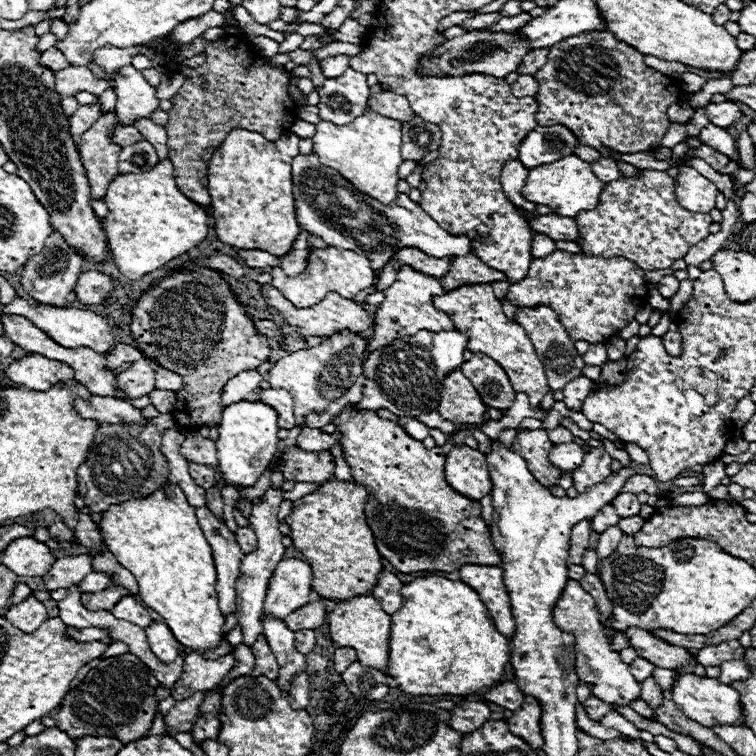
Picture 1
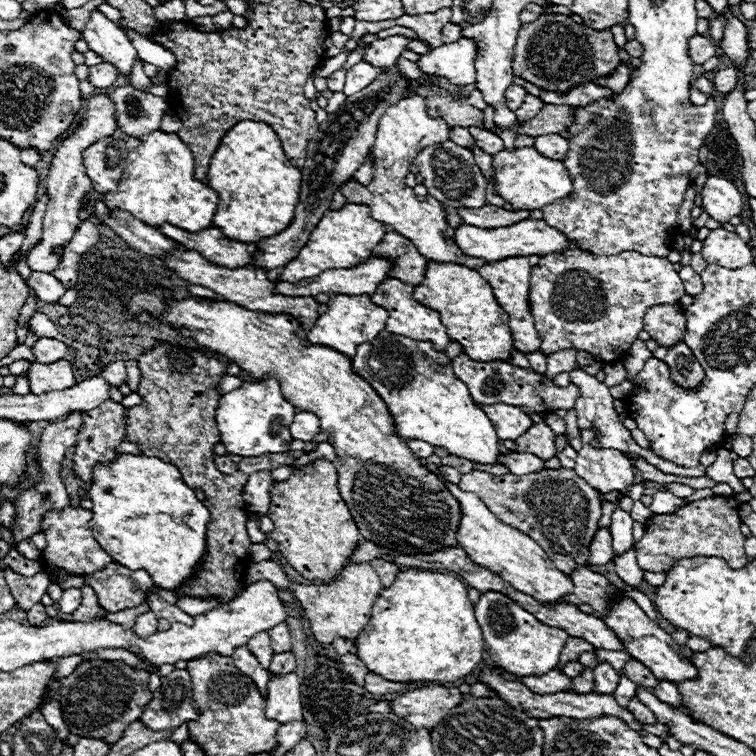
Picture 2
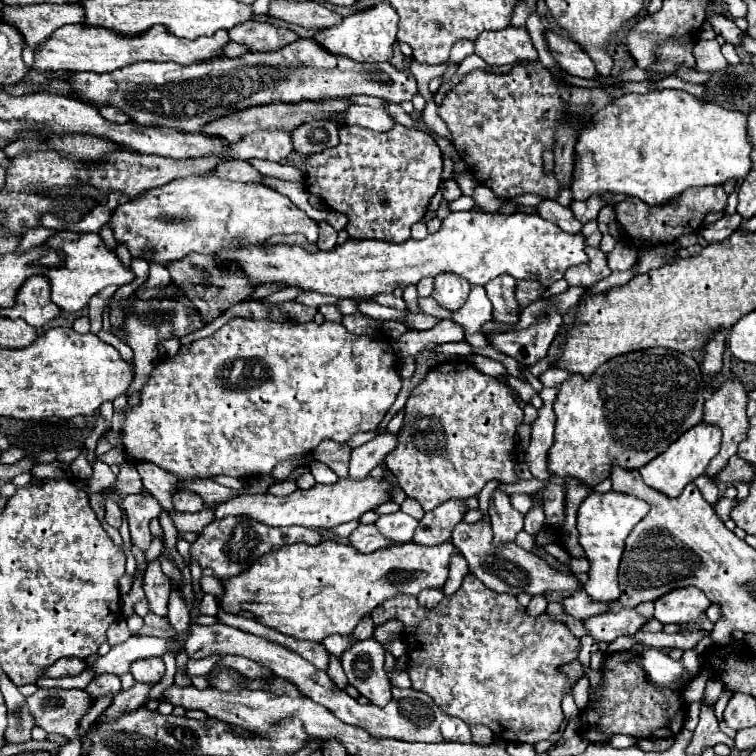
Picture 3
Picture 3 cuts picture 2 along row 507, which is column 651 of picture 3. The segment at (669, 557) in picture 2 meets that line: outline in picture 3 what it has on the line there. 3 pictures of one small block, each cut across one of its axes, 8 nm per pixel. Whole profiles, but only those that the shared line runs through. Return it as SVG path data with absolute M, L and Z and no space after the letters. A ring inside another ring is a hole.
M630 650L606 656L600 694L602 698L598 702L590 702L590 706L580 714L580 732L590 742L608 742L612 734L630 734L634 738L670 738L684 726L686 710L680 706L680 688L652 684L638 654Z

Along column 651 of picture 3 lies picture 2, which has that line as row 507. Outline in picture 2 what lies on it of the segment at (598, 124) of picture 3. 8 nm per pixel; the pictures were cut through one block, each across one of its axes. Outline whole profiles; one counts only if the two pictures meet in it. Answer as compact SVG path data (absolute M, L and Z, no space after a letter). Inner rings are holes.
M120 454L114 462L96 464L94 480L90 484L90 500L94 518L90 520L90 530L102 548L114 558L114 562L126 566L128 570L146 570L158 588L176 592L180 590L194 572L202 566L206 556L206 530L210 512L196 498L194 490L188 488L180 476L180 470L160 458Z

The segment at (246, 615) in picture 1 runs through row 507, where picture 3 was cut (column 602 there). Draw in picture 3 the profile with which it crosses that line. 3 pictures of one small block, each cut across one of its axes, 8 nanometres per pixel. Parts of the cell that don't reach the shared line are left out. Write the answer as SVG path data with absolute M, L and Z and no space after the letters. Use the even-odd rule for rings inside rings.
M586 246L586 254L588 254L588 262L580 264L580 266L572 266L566 272L566 282L570 286L584 286L584 288L592 288L596 286L602 278L606 278L610 274L610 268L606 264L606 254L600 248L590 248Z

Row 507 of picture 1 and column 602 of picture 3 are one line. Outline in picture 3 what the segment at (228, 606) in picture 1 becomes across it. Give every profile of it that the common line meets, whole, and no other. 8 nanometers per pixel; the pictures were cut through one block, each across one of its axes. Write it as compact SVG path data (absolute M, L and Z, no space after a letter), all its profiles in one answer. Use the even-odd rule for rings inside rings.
M594 194L594 196L590 196L584 202L572 202L570 204L570 210L574 212L576 220L580 220L582 224L586 224L590 220L596 220L596 216L598 216L598 212L600 212L602 206L604 206L604 202L600 200L600 196Z

